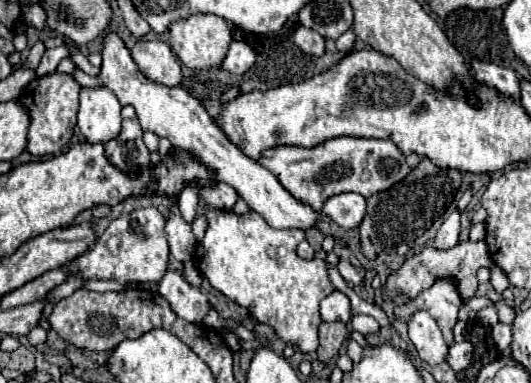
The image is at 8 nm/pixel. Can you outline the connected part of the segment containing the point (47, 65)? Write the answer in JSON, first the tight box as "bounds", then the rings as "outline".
{"bounds":[36,45,68,77],"outline":[[[66,45],[56,47],[56,49],[46,49],[46,53],[44,53],[44,57],[42,57],[42,61],[40,61],[38,69],[36,69],[38,75],[42,77],[42,75],[54,73],[58,63],[60,63],[60,59],[64,59],[64,57],[68,57],[68,47]]]}

